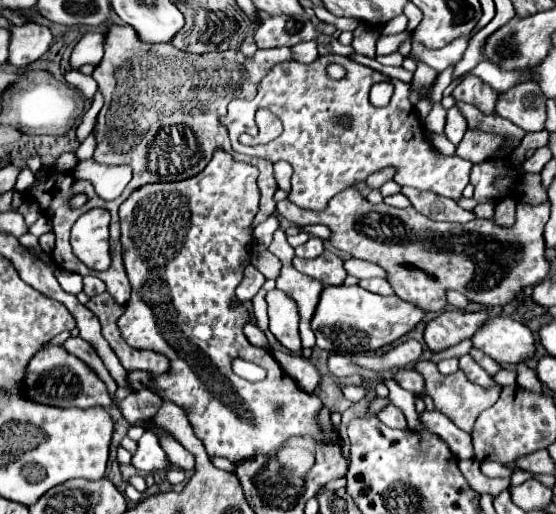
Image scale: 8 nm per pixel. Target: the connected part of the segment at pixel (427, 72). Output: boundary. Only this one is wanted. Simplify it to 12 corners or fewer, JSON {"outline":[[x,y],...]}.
{"outline":[[407,57],[417,62],[410,87],[410,102],[415,106],[419,92],[429,88],[437,77],[433,68],[417,60]]}

